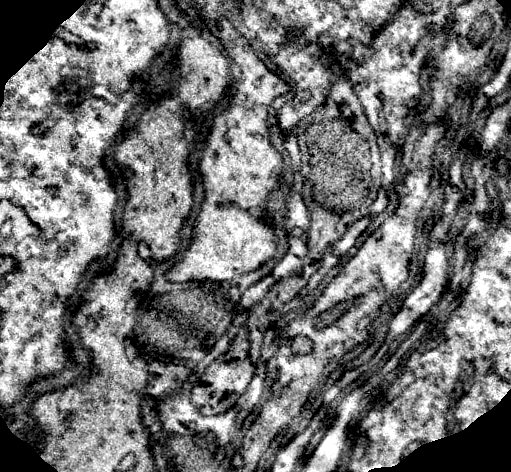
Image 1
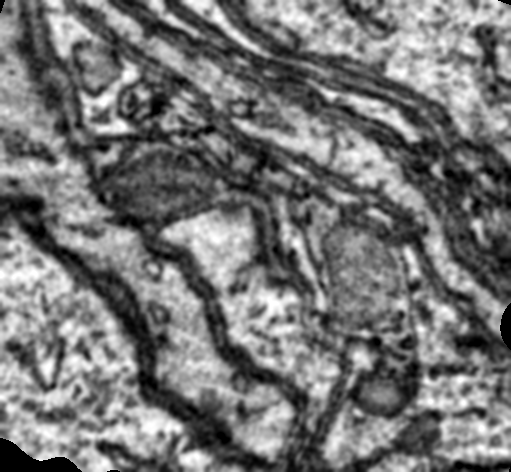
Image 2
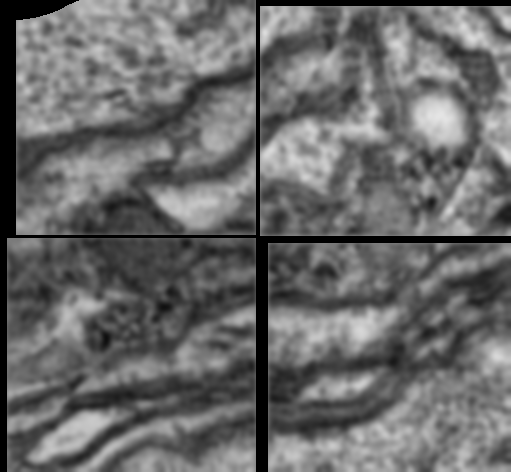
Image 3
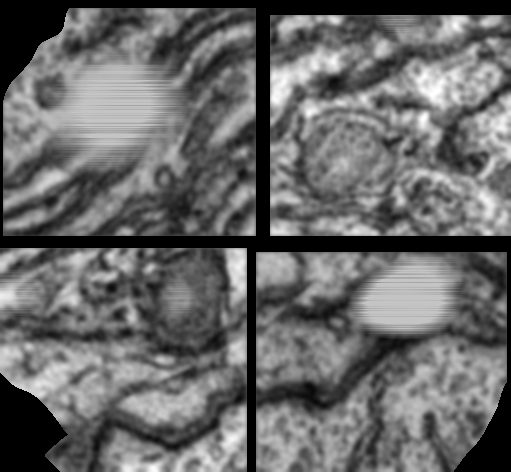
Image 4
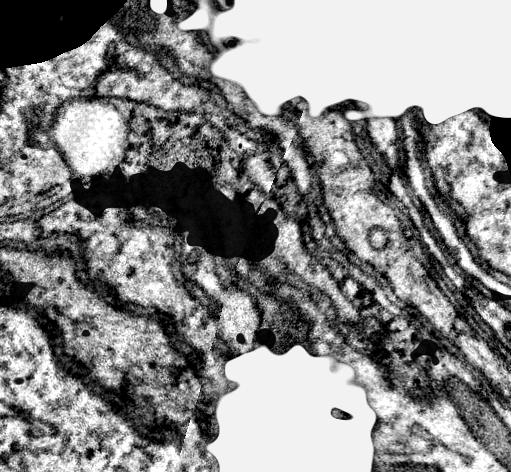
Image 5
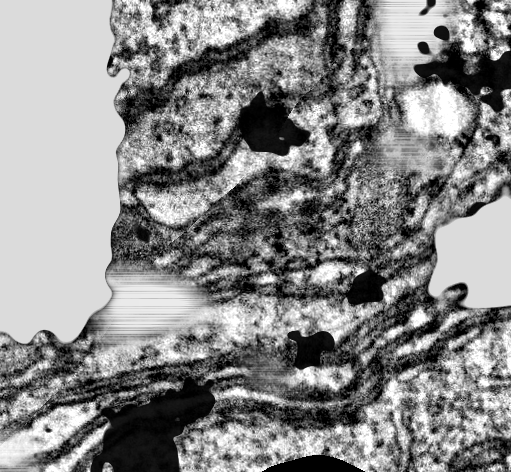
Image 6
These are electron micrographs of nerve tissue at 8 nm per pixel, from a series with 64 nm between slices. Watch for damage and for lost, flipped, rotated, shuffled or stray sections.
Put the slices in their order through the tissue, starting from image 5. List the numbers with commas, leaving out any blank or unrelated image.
5, 6, 3, 2, 1, 4

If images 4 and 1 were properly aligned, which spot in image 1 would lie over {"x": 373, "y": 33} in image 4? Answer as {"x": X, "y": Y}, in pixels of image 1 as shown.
{"x": 448, "y": 142}

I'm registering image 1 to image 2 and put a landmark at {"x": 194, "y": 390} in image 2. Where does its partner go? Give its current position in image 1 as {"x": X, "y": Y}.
{"x": 141, "y": 132}

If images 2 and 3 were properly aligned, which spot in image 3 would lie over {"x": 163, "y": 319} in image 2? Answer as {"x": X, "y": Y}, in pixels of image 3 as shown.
{"x": 191, "y": 140}

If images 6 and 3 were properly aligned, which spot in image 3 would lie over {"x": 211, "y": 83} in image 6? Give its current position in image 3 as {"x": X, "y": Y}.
{"x": 231, "y": 89}

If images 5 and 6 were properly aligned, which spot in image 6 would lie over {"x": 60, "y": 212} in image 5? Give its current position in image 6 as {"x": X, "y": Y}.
{"x": 364, "y": 62}

